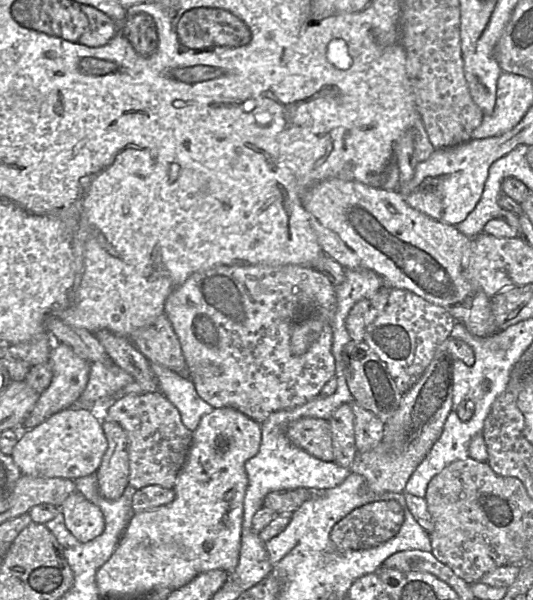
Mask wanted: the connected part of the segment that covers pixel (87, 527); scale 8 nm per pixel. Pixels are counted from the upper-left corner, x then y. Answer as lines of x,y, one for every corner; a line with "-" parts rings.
75,491
60,506
67,529
81,543
87,543
101,535
105,521
101,509
82,493

